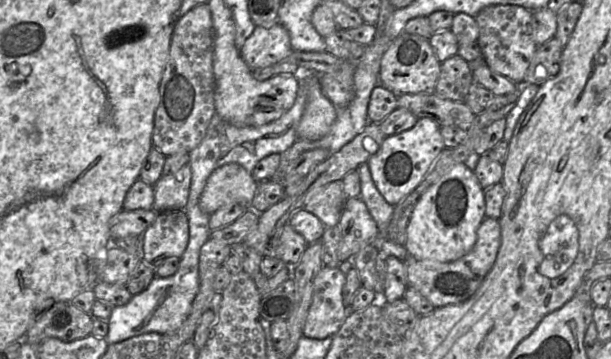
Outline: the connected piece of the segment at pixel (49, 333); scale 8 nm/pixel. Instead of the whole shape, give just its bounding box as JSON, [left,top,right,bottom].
[21,301,93,343]

